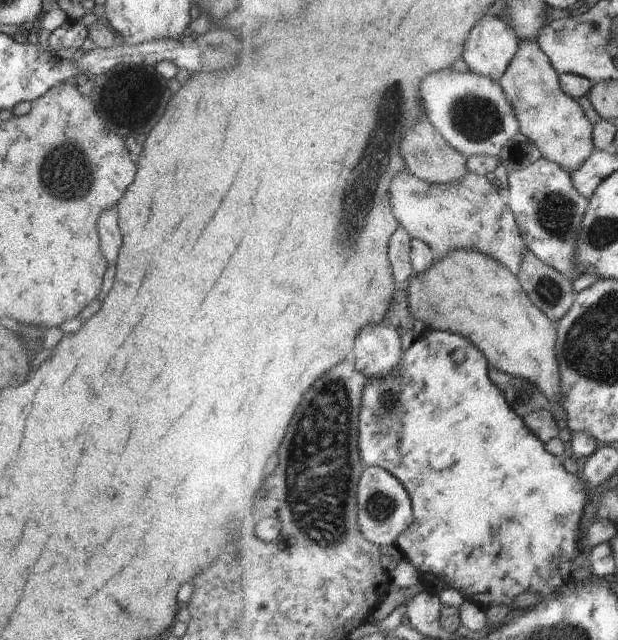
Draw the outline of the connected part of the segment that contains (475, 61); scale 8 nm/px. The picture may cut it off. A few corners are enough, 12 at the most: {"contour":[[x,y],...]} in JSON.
{"contour":[[483,17],[465,43],[473,73],[500,83],[519,53],[505,21]]}

